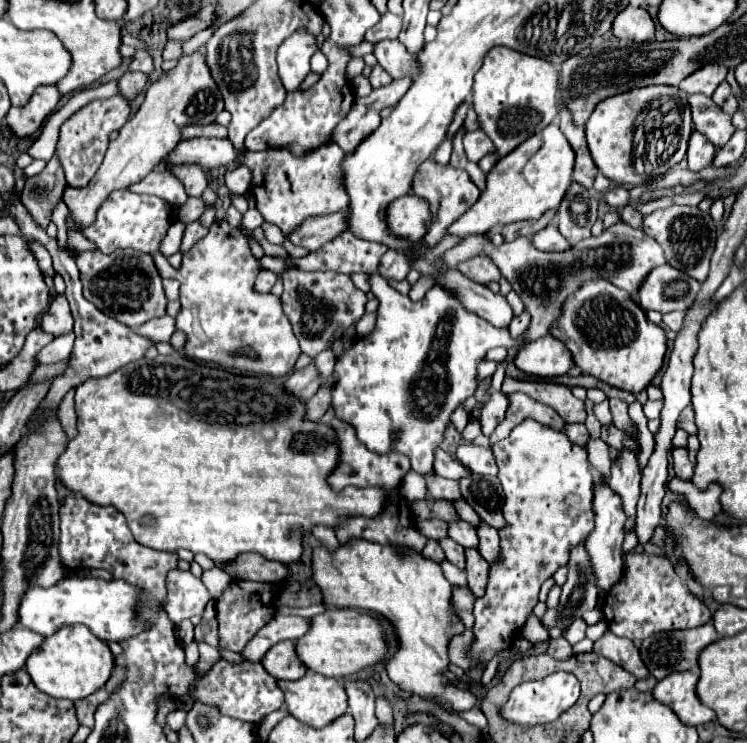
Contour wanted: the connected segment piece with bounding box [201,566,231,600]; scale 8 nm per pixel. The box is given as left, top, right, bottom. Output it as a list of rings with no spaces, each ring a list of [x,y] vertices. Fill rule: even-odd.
[[[213,566],[211,570],[205,570],[203,576],[201,576],[201,580],[203,580],[205,588],[211,592],[213,600],[215,600],[215,598],[217,598],[217,596],[227,588],[227,584],[231,582],[231,578],[225,576],[225,572],[219,570],[217,566]]]

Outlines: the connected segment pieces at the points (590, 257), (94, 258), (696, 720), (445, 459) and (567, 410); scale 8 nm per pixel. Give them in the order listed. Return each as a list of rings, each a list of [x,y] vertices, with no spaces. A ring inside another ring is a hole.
[[[619,222],[603,230],[599,236],[589,236],[587,240],[581,240],[579,244],[571,246],[567,252],[539,252],[535,250],[529,238],[515,238],[513,242],[497,248],[487,236],[467,236],[455,248],[447,250],[443,254],[443,260],[451,268],[455,268],[459,262],[475,258],[475,256],[489,256],[493,260],[493,264],[501,270],[501,274],[511,284],[513,292],[521,298],[521,302],[525,304],[525,310],[531,316],[529,328],[525,332],[525,340],[509,348],[507,366],[513,366],[515,356],[519,354],[523,346],[549,334],[551,326],[561,316],[561,308],[567,296],[577,292],[583,282],[603,278],[619,286],[621,290],[627,290],[633,298],[637,298],[639,284],[643,284],[643,280],[653,268],[665,262],[663,248],[659,248],[659,244],[651,236],[647,236],[643,230],[631,228],[625,222]]]
[[[115,250],[113,254],[95,252],[79,252],[77,268],[81,272],[83,296],[91,300],[101,312],[127,324],[129,328],[137,328],[151,318],[165,316],[167,298],[163,292],[161,276],[153,264],[151,254],[135,252],[135,250]]]
[[[673,672],[671,676],[657,682],[653,690],[653,696],[667,704],[687,726],[699,726],[715,720],[715,712],[697,700],[697,680],[699,672]]]
[[[441,448],[435,451],[433,470],[435,474],[441,474],[443,478],[451,478],[451,480],[461,480],[461,478],[465,478],[465,476],[471,474],[467,468],[463,468],[463,464],[459,464],[457,460],[453,460]]]
[[[505,376],[503,380],[503,394],[513,392],[525,392],[537,402],[543,402],[551,406],[559,416],[563,416],[565,422],[585,422],[585,404],[583,400],[577,400],[571,390],[563,384],[555,382],[537,382],[537,380],[517,380]]]

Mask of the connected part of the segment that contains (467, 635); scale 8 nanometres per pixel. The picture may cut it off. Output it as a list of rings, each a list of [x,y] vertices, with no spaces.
[[[465,630],[461,632],[459,636],[451,638],[451,644],[449,644],[449,662],[463,668],[463,670],[469,670],[471,668],[471,660],[465,656],[467,648],[471,646],[471,640],[473,640],[473,634],[471,630]]]

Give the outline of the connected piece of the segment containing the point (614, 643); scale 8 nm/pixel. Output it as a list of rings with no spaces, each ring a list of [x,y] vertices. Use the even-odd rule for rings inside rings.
[[[607,630],[603,634],[603,638],[599,638],[593,644],[593,652],[609,658],[611,662],[619,664],[621,668],[627,668],[627,672],[637,676],[637,680],[643,680],[643,678],[649,676],[647,666],[643,664],[637,646],[627,638],[617,638],[611,630]]]

